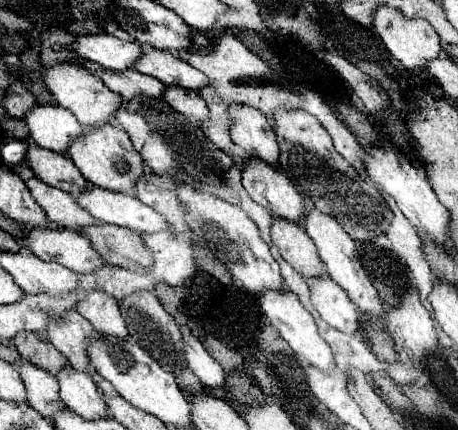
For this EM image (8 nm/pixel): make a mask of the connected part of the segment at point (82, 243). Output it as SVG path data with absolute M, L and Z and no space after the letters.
M32 228L30 236L20 240L20 246L30 248L38 258L46 262L58 262L78 274L94 274L106 264L84 236L64 228Z

